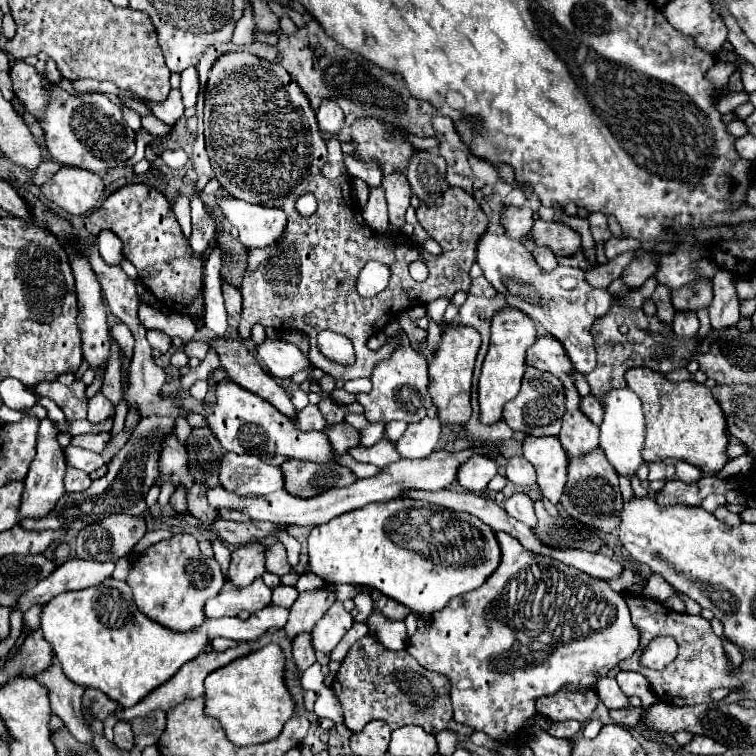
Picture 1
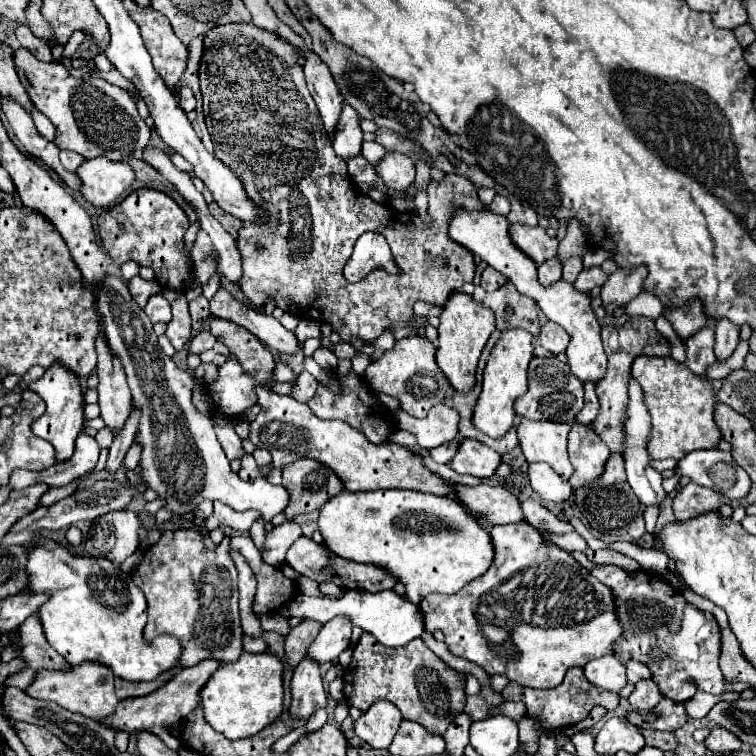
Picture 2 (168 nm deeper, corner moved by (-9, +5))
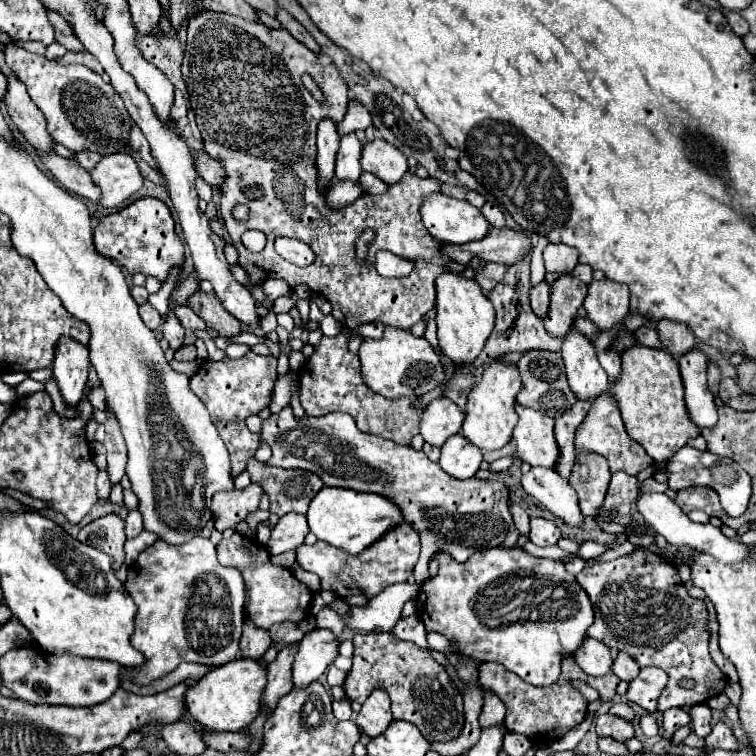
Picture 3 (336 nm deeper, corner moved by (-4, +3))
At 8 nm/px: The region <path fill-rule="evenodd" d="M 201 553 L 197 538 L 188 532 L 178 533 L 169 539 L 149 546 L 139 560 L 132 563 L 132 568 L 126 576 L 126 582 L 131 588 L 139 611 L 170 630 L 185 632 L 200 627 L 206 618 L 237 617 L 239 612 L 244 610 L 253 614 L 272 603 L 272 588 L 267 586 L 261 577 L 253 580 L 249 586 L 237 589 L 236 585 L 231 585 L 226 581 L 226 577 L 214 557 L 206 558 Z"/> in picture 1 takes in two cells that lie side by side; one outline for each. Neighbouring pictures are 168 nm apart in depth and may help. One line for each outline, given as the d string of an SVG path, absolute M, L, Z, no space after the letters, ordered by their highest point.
M188 532L178 533L149 546L139 560L132 563L126 576L139 611L176 632L200 627L206 619L206 600L217 596L221 587L227 583L214 557L206 558L201 553L197 538Z
M257 578L245 588L237 589L236 585L226 583L217 596L206 600L204 613L206 618L237 617L239 612L261 611L272 603L272 588L263 579Z

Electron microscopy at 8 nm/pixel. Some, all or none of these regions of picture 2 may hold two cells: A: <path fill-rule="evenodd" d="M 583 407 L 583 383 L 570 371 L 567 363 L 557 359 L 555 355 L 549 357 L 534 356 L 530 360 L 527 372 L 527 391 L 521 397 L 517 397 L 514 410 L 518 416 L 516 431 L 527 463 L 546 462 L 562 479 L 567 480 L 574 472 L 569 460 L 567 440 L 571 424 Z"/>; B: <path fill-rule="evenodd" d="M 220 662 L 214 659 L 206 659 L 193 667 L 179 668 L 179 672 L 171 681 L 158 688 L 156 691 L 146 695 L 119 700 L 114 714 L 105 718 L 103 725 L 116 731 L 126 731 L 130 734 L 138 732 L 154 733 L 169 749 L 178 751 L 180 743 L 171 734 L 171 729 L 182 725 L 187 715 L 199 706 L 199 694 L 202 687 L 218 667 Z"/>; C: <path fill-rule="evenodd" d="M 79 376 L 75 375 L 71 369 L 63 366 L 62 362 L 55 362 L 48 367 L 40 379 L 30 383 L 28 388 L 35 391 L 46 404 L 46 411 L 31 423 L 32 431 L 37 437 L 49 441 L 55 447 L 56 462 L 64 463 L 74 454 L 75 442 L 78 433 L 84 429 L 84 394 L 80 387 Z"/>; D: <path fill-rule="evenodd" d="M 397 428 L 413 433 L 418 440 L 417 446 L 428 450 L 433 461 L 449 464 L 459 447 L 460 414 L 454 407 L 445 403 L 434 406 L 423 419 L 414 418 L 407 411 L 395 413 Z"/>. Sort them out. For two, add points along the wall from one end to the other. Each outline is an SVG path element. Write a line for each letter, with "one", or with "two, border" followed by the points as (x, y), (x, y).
A: two, border (518, 419), (521, 417), (543, 418), (570, 424)
B: one
C: one
D: two, border (457, 440), (444, 442), (428, 450)

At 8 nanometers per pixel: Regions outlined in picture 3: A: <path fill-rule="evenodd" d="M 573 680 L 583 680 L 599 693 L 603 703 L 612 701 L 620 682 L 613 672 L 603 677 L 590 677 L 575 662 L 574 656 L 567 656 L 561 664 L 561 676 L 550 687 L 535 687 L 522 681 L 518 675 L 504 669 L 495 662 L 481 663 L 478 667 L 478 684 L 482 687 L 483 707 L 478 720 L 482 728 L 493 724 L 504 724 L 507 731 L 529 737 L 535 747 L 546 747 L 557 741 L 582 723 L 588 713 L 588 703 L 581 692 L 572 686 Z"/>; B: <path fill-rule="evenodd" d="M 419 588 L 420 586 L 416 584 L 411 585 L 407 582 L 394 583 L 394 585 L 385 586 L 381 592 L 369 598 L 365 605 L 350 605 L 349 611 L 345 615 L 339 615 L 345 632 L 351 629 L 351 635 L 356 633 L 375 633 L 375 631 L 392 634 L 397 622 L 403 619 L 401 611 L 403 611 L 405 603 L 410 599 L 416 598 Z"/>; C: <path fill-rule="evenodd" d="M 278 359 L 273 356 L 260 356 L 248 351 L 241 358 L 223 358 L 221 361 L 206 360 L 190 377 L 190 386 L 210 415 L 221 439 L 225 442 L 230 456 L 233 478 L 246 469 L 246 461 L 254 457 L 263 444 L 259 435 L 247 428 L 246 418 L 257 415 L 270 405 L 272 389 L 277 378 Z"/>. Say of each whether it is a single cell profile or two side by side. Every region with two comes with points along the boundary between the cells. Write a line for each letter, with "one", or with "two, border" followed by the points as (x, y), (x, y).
A: two, border (482, 689), (487, 689), (493, 693), (504, 705), (504, 723)
B: one
C: one

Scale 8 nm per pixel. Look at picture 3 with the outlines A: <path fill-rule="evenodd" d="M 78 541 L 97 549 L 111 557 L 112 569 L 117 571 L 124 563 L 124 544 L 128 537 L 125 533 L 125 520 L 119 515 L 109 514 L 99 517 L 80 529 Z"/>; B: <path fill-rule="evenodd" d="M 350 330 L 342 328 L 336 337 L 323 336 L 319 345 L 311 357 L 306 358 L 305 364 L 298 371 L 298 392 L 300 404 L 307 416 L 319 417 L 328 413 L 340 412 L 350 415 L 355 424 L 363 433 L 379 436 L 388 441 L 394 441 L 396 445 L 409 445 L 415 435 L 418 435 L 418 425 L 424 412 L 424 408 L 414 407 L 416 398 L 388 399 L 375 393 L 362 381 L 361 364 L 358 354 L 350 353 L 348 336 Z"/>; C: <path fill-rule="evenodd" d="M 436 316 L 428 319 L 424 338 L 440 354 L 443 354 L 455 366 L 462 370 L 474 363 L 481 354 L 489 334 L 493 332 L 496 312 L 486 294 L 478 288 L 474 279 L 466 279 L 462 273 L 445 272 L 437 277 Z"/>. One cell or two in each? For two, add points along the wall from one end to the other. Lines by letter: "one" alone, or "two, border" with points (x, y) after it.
A: one
B: one
C: two, border (433, 318), (436, 323), (439, 352)

